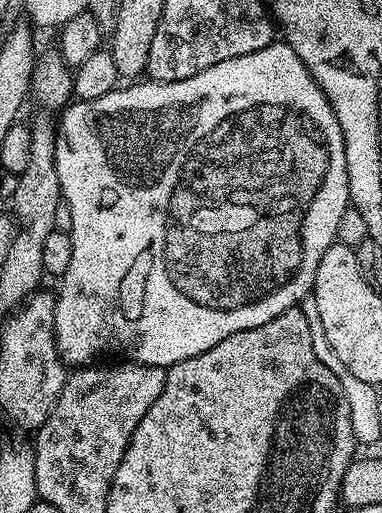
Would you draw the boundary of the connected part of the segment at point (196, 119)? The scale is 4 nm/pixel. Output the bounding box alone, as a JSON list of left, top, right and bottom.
[53,40,351,368]

